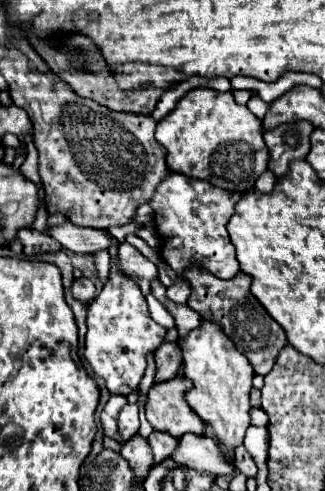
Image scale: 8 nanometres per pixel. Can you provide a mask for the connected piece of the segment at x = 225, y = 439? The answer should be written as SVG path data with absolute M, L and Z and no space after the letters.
M209 320L187 334L187 338L179 340L179 346L183 352L183 374L193 380L193 388L187 390L185 400L195 410L195 414L213 428L215 440L219 440L225 452L231 454L243 444L245 430L251 426L249 390L255 372L249 360L237 352L235 344L223 334L223 330Z

